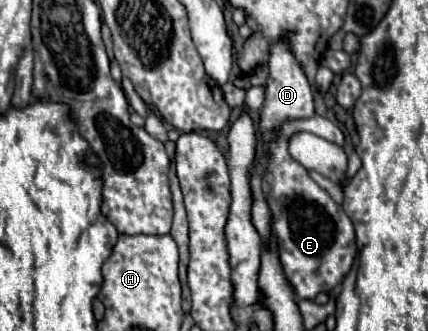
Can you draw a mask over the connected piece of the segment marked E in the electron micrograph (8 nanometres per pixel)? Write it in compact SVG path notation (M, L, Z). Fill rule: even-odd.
M314 115L310 119L286 121L274 129L274 139L268 143L268 167L262 177L262 193L272 211L272 231L278 247L278 257L288 283L298 299L314 299L320 291L328 293L342 283L356 257L354 227L344 209L332 195L318 187L308 171L288 155L288 137L294 131L308 131L326 137L336 145L344 145L344 133L326 117ZM318 269L318 275L314 271Z

